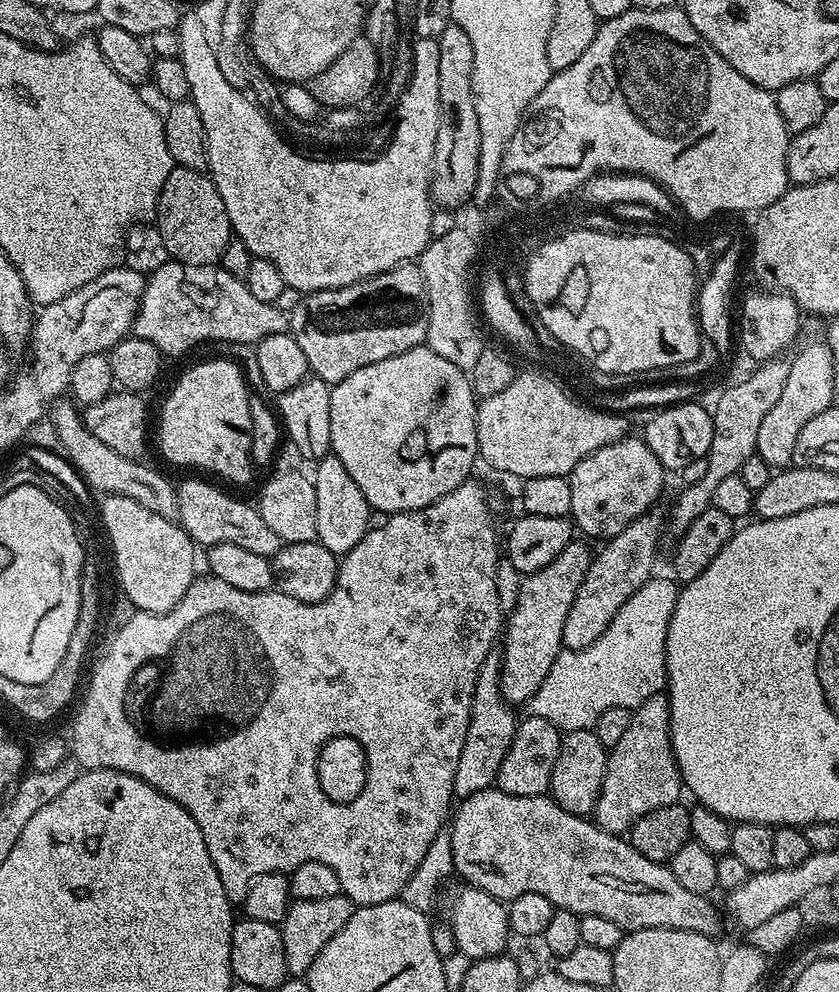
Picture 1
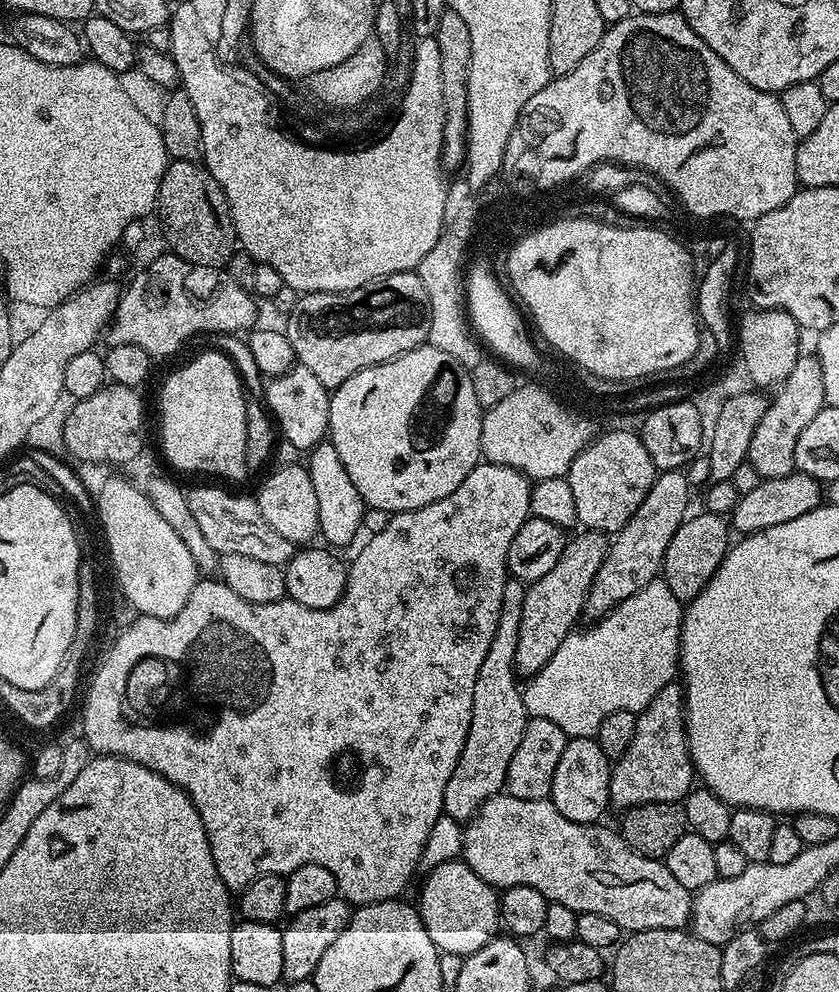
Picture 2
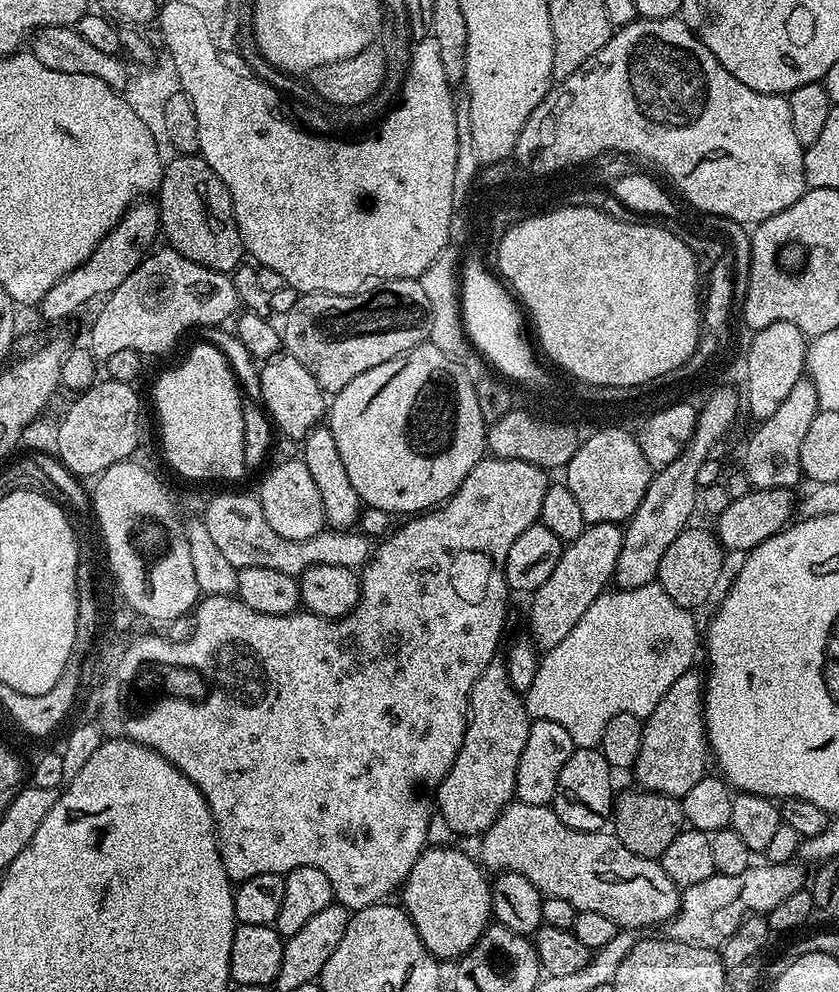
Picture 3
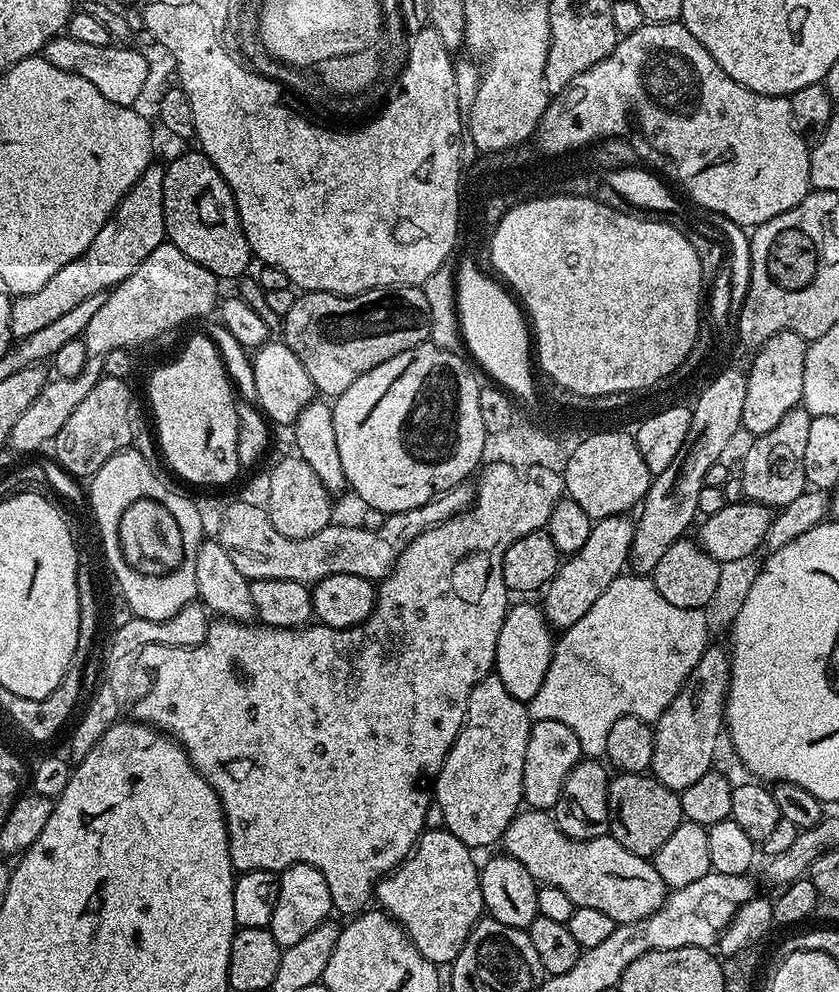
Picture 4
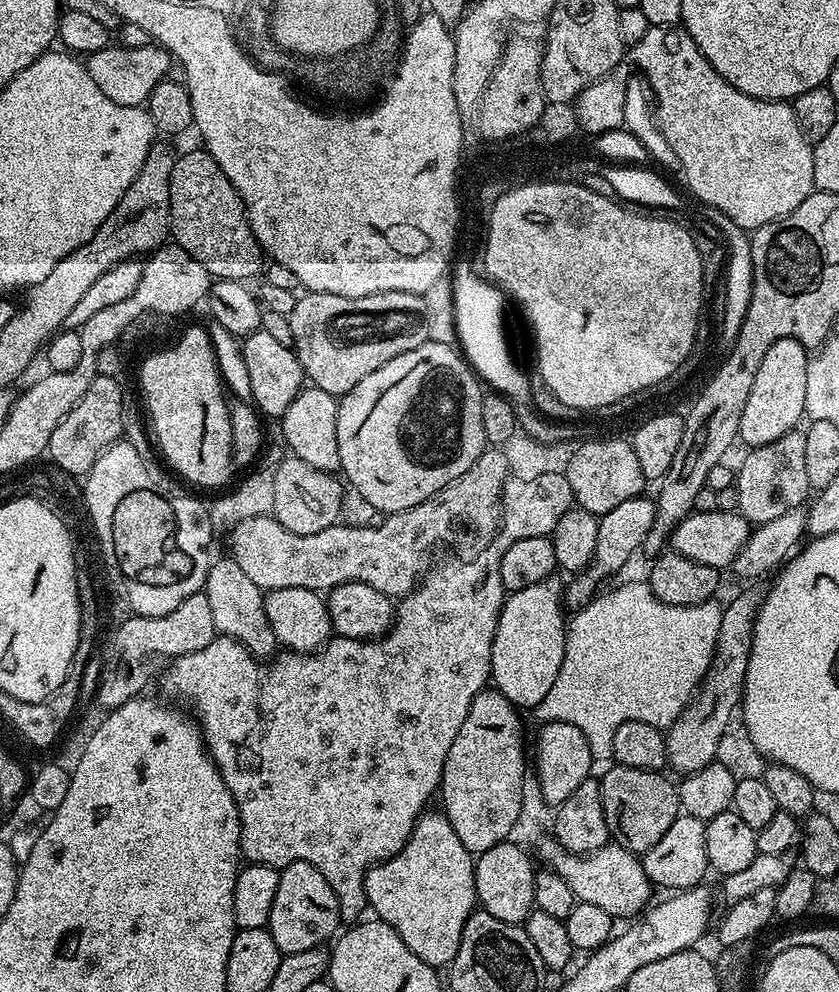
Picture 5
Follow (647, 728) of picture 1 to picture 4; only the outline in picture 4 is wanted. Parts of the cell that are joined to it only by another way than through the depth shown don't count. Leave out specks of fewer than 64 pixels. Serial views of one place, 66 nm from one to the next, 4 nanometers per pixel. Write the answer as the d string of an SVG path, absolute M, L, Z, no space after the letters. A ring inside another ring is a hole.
M716 642L709 643L704 649L702 658L698 658L698 666L688 675L684 687L666 706L664 713L655 720L654 758L651 775L655 776L662 786L682 793L686 786L698 782L702 774L713 771L712 759L716 756L716 743L720 740L720 732L725 731L724 700L728 696L728 674L730 671L730 652Z

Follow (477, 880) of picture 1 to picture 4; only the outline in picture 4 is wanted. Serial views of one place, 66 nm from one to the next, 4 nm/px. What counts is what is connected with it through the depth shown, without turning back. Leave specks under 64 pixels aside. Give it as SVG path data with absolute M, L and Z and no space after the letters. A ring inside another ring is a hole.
M524 810L516 815L504 832L502 848L507 855L522 862L541 885L558 886L558 890L563 890L578 908L591 906L594 910L602 910L602 914L607 914L615 924L638 922L657 912L666 899L666 886L651 859L630 854L630 850L626 850L626 846L619 844L611 834L589 840L570 838L562 834L555 819L544 810Z

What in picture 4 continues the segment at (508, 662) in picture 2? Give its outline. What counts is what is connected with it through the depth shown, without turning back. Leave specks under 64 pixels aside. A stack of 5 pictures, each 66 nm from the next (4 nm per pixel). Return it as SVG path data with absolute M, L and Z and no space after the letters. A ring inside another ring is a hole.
M495 674L482 678L470 690L464 725L434 781L434 804L442 810L444 827L467 848L499 845L510 822L521 811L522 765L533 723L527 703L514 698Z

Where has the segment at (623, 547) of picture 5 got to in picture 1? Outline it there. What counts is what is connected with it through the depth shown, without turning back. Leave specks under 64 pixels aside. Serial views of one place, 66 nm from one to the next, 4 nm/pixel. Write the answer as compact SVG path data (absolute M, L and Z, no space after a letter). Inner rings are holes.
M573 542L546 566L537 572L529 572L520 581L518 590L518 602L514 602L514 610L507 613L506 627L502 632L502 648L504 652L500 656L500 689L504 699L513 706L527 705L532 695L542 686L542 678L550 674L550 666L554 666L554 658L562 650L562 625L566 622L566 614L570 614L570 606L574 606L574 598L578 594L578 586L586 578L586 570L594 559L593 549L586 545Z

